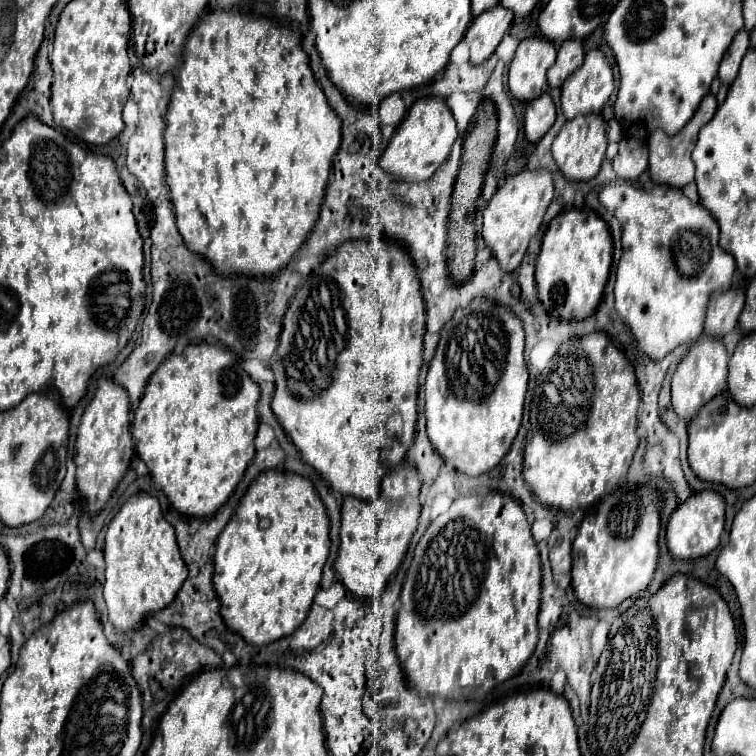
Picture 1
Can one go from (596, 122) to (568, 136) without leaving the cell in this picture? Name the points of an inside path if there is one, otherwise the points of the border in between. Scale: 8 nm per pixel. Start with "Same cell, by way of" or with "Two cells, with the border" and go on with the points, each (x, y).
Same cell, by way of (586, 145), (561, 147)

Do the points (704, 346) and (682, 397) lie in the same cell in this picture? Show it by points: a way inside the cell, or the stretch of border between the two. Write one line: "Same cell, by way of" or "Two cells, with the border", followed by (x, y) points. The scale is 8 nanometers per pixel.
Same cell, by way of (696, 388)

